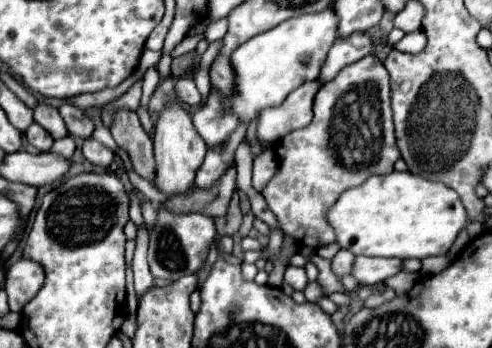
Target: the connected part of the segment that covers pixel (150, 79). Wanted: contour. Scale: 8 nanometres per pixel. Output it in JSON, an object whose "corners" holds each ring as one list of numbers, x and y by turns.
{"corners":[[151,66,145,76,143,76,143,96,141,96,141,106,147,108,155,88,157,88,157,82,159,82,159,74,157,74,157,66]]}

